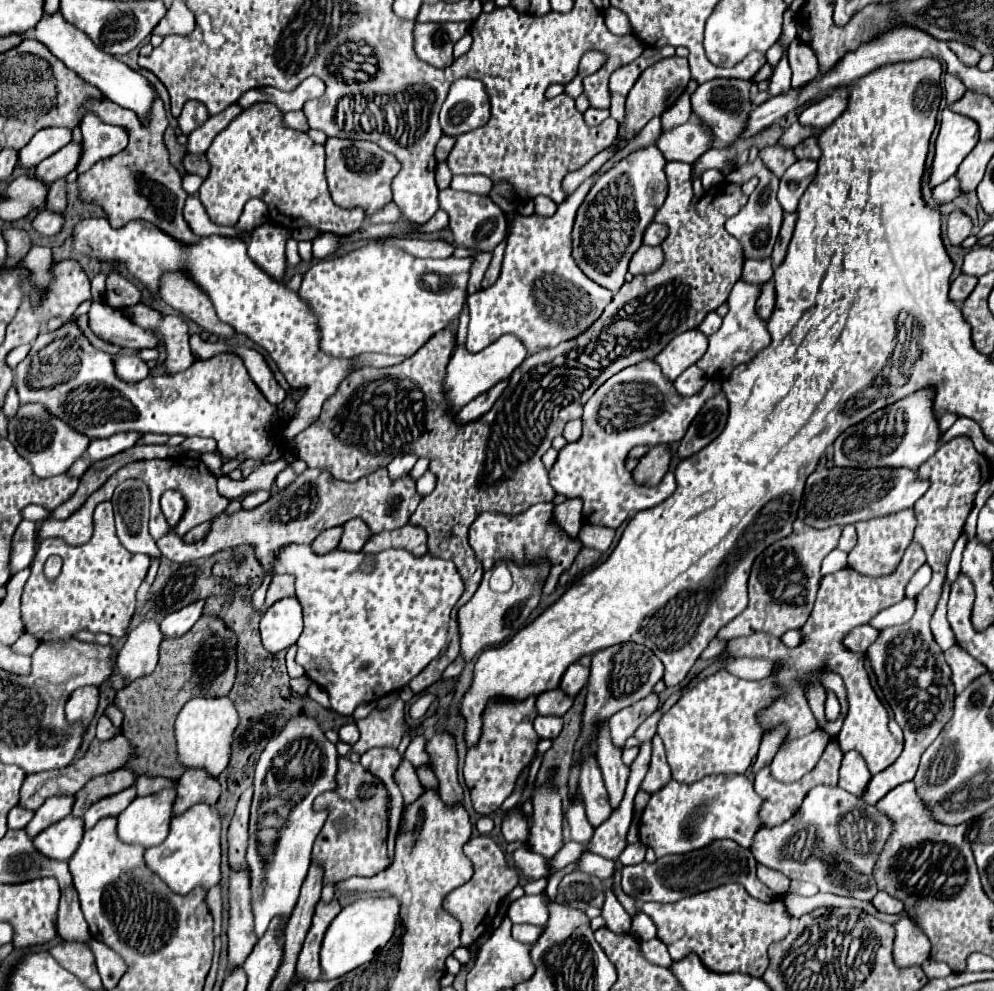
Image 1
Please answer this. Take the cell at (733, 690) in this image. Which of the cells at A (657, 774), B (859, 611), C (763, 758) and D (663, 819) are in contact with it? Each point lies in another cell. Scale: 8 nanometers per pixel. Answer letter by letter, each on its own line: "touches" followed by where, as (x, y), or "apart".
A: touches (665, 754)
B: touches (769, 703)
C: touches (758, 749)
D: touches (704, 777)

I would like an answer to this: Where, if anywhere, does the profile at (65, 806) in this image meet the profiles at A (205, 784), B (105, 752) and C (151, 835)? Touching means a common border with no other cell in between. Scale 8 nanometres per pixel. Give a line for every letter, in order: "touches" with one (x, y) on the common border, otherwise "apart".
A: apart
B: touches (51, 796)
C: apart

